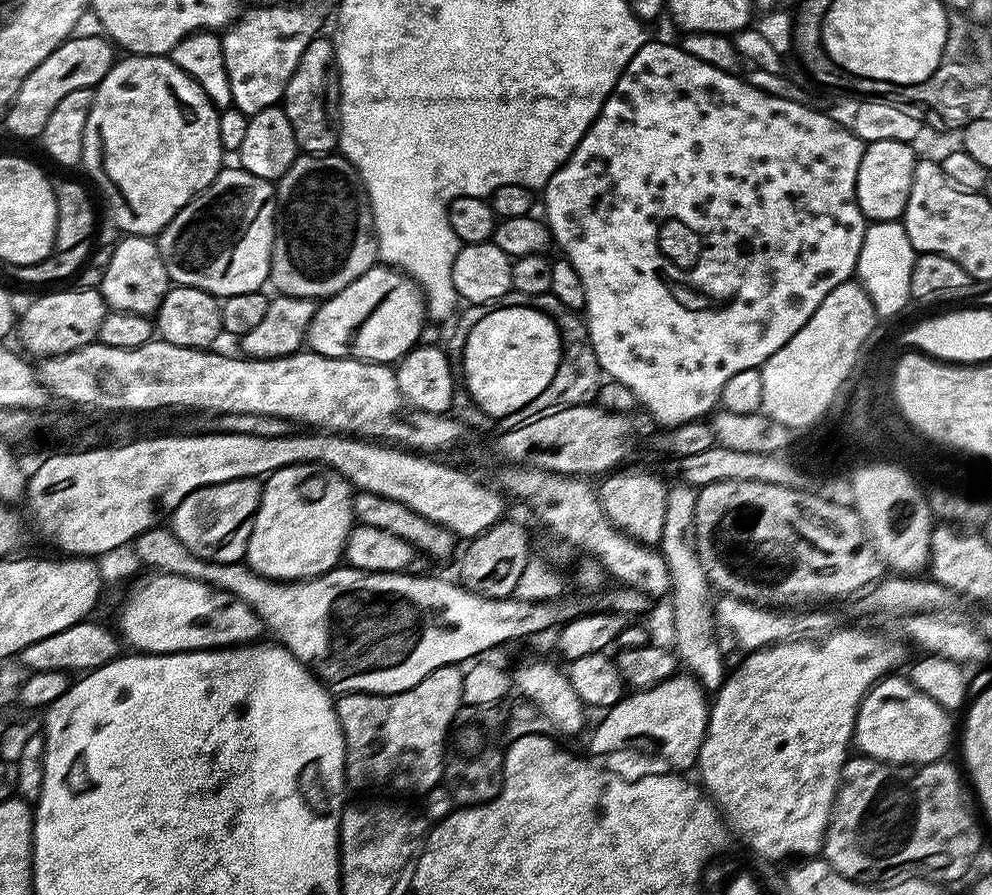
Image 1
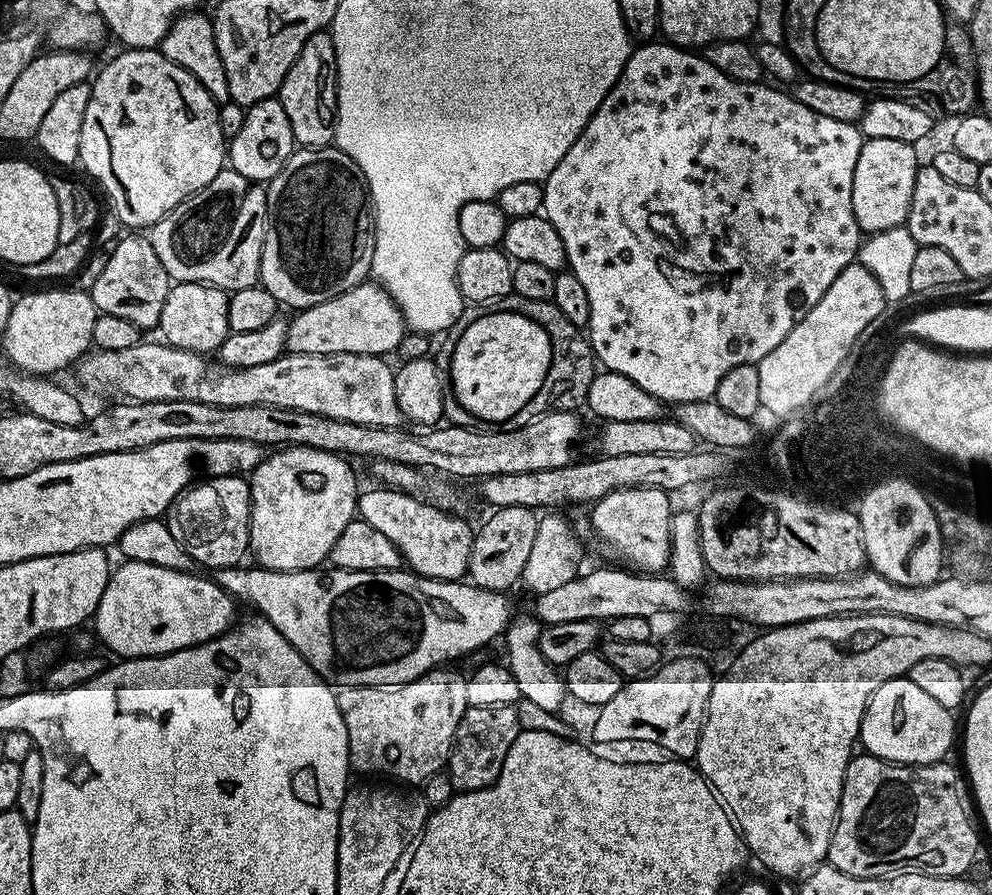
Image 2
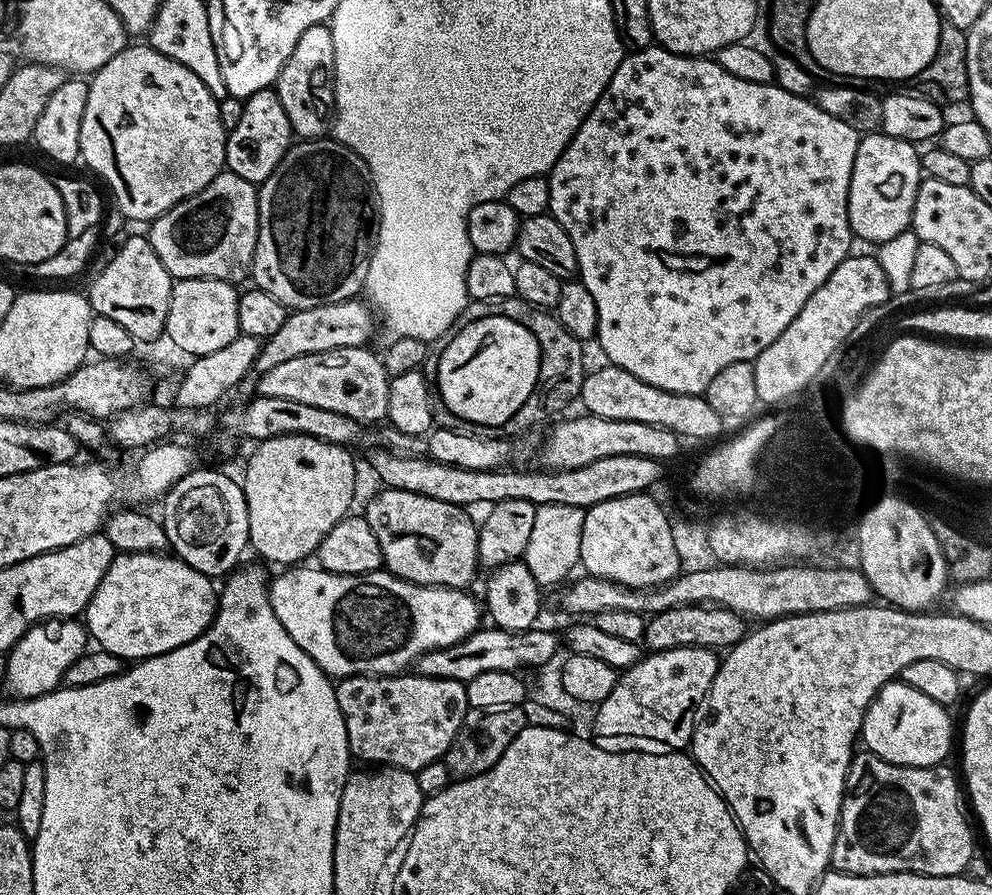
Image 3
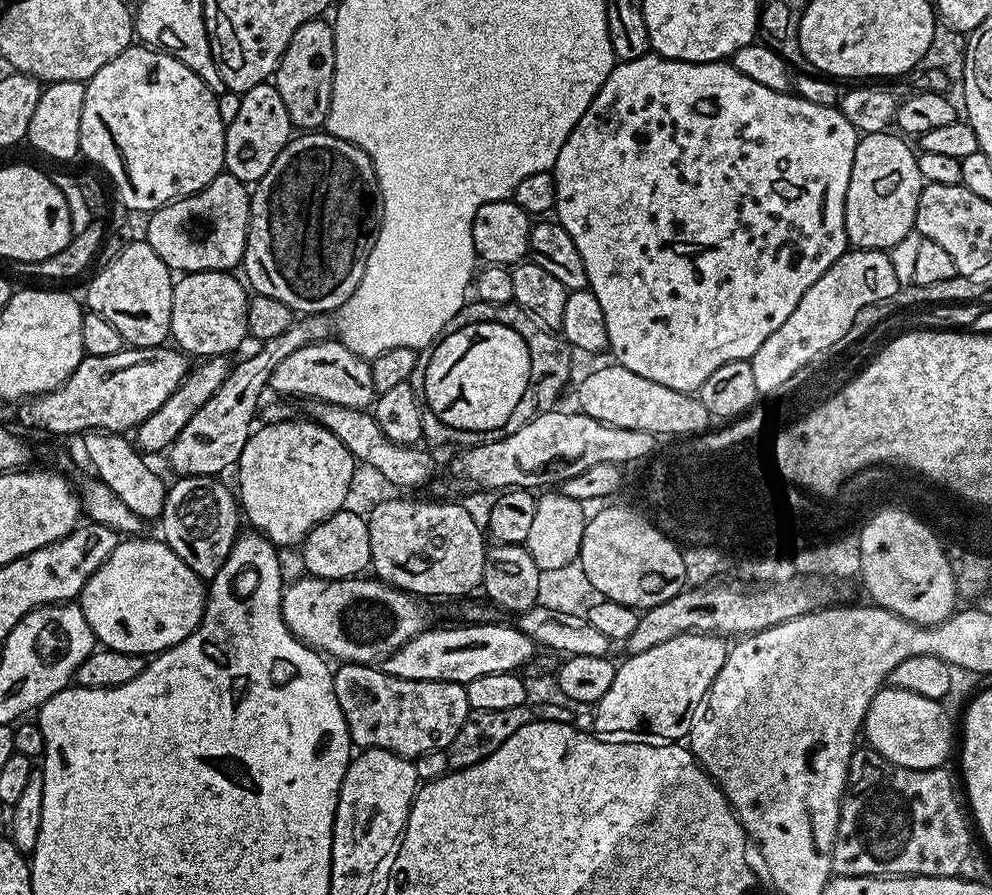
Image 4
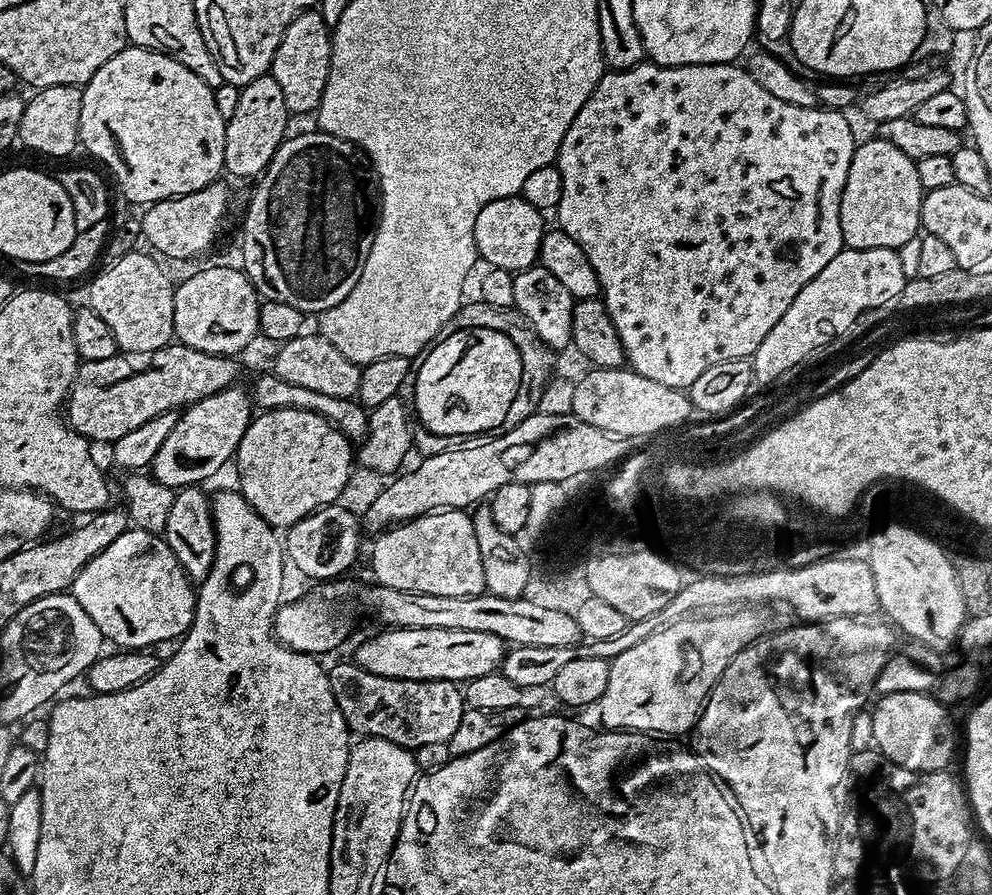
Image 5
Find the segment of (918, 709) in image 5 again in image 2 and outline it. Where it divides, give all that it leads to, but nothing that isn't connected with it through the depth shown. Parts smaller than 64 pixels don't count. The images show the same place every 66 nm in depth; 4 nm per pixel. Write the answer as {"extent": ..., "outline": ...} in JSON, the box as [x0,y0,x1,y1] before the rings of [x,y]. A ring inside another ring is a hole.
{"extent":[859,676,958,764],"outline":[[[899,676],[890,682],[882,682],[878,690],[870,698],[870,702],[864,711],[862,726],[860,727],[859,743],[864,744],[863,751],[870,756],[876,756],[879,760],[888,760],[892,764],[934,764],[945,759],[944,756],[952,748],[952,739],[957,739],[958,724],[952,721],[953,713],[946,706],[934,702],[934,698],[914,686],[907,676]]]}

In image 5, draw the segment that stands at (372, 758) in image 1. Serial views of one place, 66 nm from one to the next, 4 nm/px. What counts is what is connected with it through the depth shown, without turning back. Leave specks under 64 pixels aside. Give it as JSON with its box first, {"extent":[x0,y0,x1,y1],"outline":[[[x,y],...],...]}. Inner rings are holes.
{"extent":[327,662,466,749],"outline":[[[354,662],[327,669],[330,690],[349,733],[363,738],[386,738],[403,748],[417,749],[429,742],[448,743],[458,730],[466,707],[461,685],[454,680],[403,680],[370,674]],[[357,732],[357,733],[356,733]]]}

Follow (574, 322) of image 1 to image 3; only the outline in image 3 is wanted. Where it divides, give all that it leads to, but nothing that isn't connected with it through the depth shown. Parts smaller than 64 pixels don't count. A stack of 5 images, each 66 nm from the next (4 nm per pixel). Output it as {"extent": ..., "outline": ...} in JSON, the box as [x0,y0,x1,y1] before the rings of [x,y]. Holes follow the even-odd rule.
{"extent":[462,296,586,428],"outline":[[[521,296],[502,298],[495,303],[491,300],[472,300],[464,307],[462,315],[468,316],[468,320],[474,322],[472,316],[479,316],[480,319],[486,318],[484,312],[490,313],[491,316],[505,316],[511,320],[517,320],[519,324],[526,326],[526,330],[530,330],[530,334],[534,334],[534,338],[538,338],[540,377],[530,398],[526,398],[520,413],[515,416],[514,424],[524,428],[532,419],[549,419],[548,421],[551,421],[557,415],[555,412],[559,408],[566,407],[571,400],[575,401],[579,397],[586,375],[586,367],[584,368],[585,345],[578,338],[574,338],[574,334],[570,334],[570,330],[566,330],[566,326],[562,326],[562,322],[549,309],[535,308]]]}

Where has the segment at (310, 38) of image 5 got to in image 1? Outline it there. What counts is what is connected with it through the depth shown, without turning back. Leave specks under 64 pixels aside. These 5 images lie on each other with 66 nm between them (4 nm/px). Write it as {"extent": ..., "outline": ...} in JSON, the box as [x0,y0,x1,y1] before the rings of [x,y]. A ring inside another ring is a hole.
{"extent":[282,34,340,156],"outline":[[[324,34],[306,46],[306,54],[298,62],[294,74],[284,91],[282,107],[290,126],[294,126],[294,138],[301,153],[323,156],[337,151],[340,139],[340,72],[336,68],[336,46]]]}

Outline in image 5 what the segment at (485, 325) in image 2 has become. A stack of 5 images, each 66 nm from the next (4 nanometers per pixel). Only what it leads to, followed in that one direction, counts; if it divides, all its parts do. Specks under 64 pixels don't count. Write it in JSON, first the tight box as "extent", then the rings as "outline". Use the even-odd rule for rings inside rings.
{"extent":[414,328,526,438],"outline":[[[485,328],[458,330],[437,339],[420,362],[420,369],[417,367],[414,372],[416,416],[423,427],[449,438],[476,438],[499,429],[508,411],[513,411],[520,380],[526,375],[518,346],[506,334]]]}

